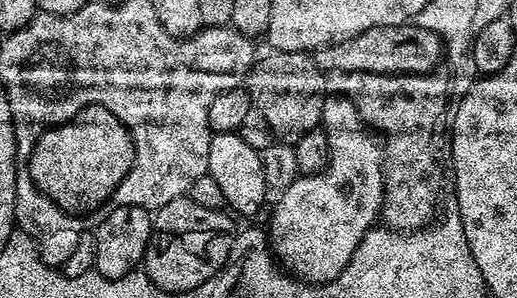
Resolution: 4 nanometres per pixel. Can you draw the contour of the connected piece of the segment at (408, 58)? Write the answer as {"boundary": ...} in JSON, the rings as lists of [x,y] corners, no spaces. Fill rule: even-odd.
{"boundary":[[[384,25],[373,27],[351,39],[319,47],[313,54],[314,63],[324,73],[342,71],[343,76],[354,71],[377,75],[429,75],[444,59],[444,40],[425,25]]]}

